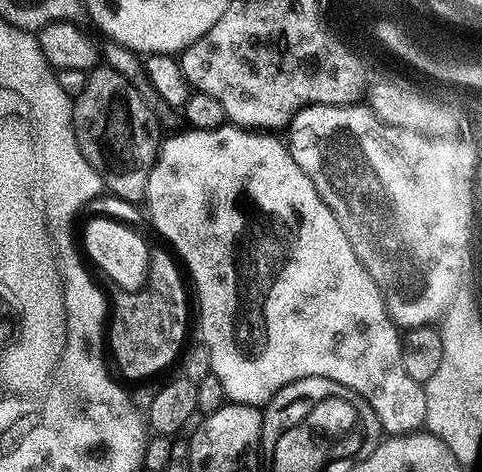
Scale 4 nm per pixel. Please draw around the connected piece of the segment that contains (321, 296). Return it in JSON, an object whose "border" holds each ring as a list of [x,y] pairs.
{"border":[[[223,125],[207,131],[182,129],[179,135],[170,135],[167,139],[165,136],[159,142],[157,154],[147,173],[144,204],[146,203],[147,209],[150,210],[150,223],[171,243],[169,246],[173,254],[188,272],[193,294],[194,291],[198,294],[198,331],[202,334],[199,335],[200,342],[208,349],[210,373],[220,377],[220,385],[224,385],[224,393],[229,402],[243,403],[257,408],[269,403],[280,388],[292,381],[304,377],[324,377],[328,381],[336,381],[344,385],[352,393],[359,395],[363,404],[369,410],[370,407],[374,410],[374,415],[378,418],[379,425],[386,430],[387,436],[409,435],[417,432],[426,421],[425,389],[423,384],[417,383],[405,372],[400,328],[386,311],[386,303],[382,300],[376,281],[372,281],[372,277],[356,257],[348,237],[344,237],[344,229],[340,229],[340,221],[336,221],[332,209],[324,205],[320,193],[316,193],[316,185],[312,185],[304,169],[296,165],[296,161],[290,155],[289,146],[283,140],[281,143],[274,135],[277,134],[237,125]]]}

